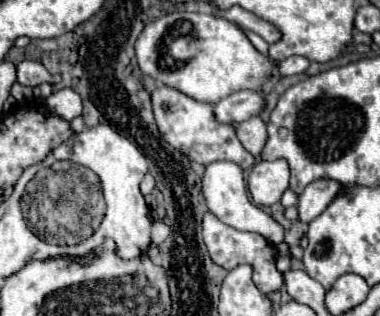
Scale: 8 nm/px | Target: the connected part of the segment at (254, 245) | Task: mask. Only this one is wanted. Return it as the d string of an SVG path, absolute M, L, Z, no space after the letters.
M211 212L203 214L203 242L207 244L211 260L219 264L225 270L233 270L239 264L253 266L253 282L263 294L271 294L283 288L283 274L277 270L277 248L267 242L263 236L255 232L239 232L227 224L223 224L219 218L215 218Z

